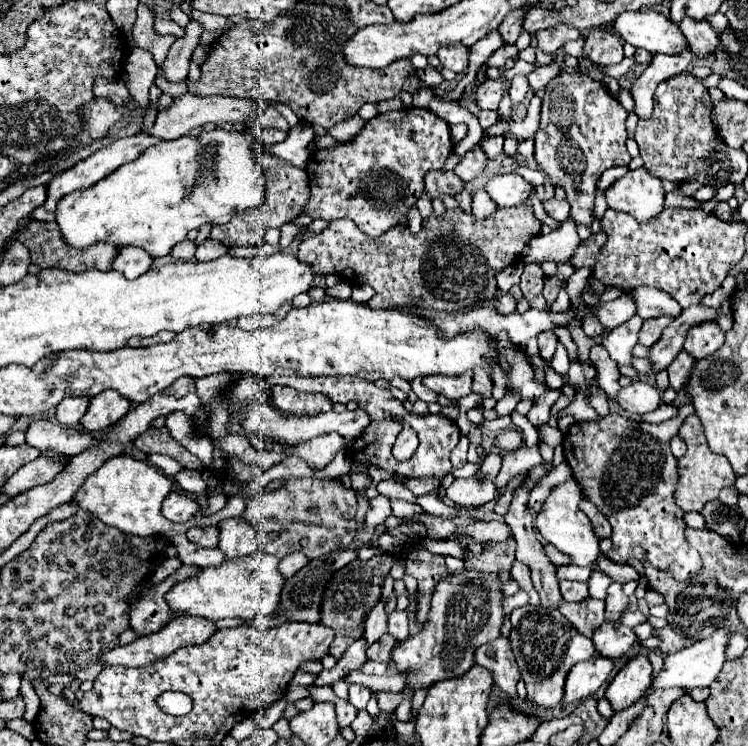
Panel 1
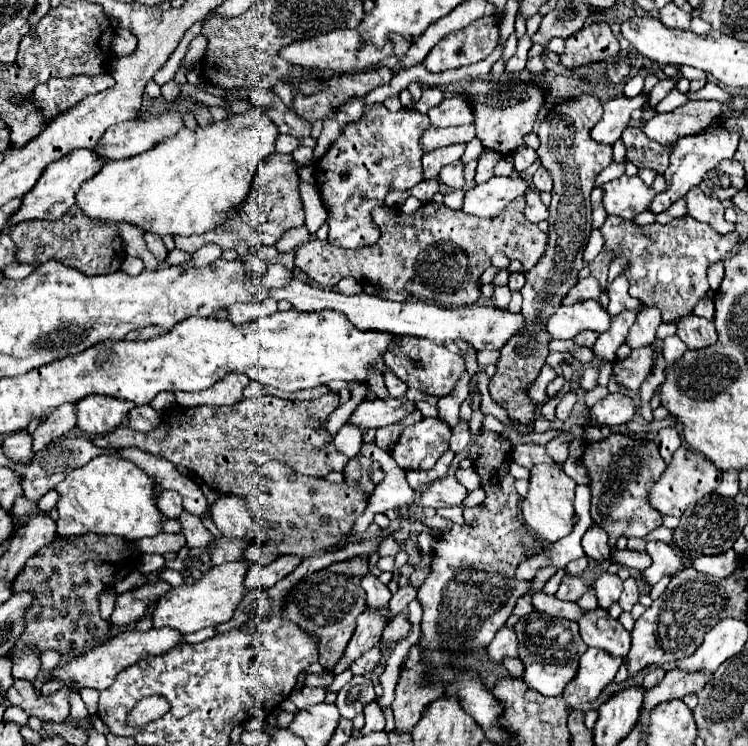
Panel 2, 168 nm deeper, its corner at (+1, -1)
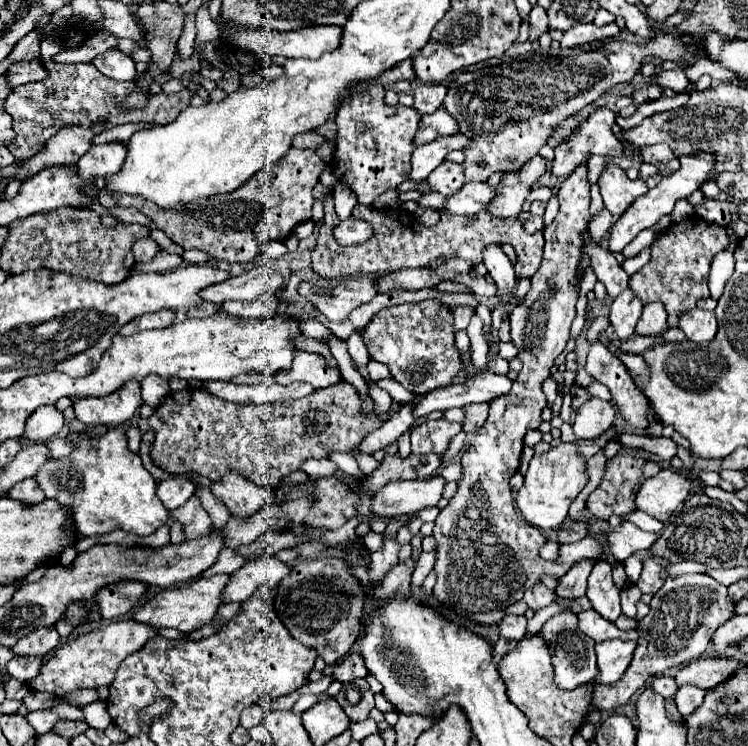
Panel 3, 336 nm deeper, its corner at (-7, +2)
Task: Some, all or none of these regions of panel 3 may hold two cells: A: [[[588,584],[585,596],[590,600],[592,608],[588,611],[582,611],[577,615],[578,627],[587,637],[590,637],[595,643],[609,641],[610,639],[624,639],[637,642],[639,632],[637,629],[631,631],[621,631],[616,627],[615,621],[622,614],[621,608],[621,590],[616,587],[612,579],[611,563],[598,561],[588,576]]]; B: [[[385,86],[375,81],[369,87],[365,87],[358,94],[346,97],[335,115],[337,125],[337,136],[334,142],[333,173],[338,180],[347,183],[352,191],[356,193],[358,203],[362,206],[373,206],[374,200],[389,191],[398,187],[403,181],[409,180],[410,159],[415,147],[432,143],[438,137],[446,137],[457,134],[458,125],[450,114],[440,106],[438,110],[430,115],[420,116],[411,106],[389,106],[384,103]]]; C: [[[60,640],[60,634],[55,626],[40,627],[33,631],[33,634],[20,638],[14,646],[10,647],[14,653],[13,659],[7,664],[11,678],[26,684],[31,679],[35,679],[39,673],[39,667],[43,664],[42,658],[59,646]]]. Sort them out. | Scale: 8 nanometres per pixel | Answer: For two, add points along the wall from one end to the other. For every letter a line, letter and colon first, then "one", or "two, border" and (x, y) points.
A: two, border (591, 609), (593, 608), (614, 622)
B: two, border (421, 116), (412, 139), (412, 143), (415, 146)
C: two, border (14, 656), (30, 655), (41, 658)

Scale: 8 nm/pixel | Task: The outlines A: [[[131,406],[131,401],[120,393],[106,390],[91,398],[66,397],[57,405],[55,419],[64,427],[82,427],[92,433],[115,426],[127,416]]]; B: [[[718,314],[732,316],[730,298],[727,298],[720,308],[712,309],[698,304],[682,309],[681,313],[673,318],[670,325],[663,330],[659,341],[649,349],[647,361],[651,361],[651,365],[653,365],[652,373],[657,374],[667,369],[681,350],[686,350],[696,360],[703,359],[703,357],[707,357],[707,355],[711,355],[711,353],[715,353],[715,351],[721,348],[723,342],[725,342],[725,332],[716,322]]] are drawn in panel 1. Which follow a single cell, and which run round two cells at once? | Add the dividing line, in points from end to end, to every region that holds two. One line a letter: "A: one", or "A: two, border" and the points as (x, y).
A: two, border (89, 398), (86, 411), (79, 419), (80, 426)
B: two, border (715, 320), (705, 320), (693, 324), (685, 333), (684, 349)

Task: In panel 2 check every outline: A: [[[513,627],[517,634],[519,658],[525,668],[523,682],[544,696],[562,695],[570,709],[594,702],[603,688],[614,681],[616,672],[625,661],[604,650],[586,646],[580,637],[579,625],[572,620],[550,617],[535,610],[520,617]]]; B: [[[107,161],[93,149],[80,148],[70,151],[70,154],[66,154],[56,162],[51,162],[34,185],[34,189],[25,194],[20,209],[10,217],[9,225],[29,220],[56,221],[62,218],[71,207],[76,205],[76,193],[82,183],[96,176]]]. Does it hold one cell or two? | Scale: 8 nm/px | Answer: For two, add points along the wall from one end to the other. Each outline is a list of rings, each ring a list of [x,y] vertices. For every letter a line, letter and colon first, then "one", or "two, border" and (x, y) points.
A: two, border (588, 646), (579, 657), (576, 673), (561, 694)
B: one

